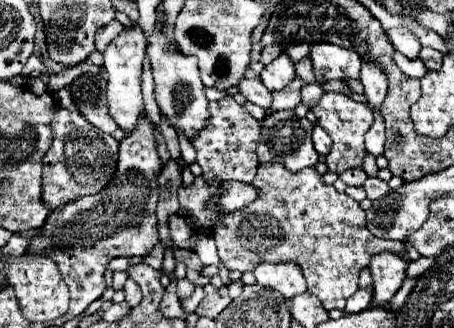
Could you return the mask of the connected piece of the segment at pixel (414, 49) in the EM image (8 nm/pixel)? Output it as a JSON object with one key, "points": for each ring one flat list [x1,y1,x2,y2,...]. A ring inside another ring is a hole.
{"points":[[391,28,391,30,387,30,387,38,393,44,393,48,399,50,403,56,407,56,407,58,417,58,419,56,421,44,413,36,413,32,409,32,407,28]]}

